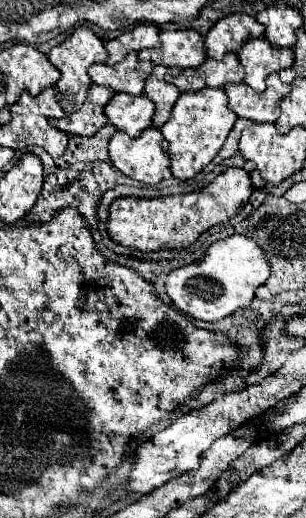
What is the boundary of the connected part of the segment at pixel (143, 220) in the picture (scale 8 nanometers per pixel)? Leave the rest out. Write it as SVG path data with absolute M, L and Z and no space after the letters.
M229 167L219 173L207 187L169 197L153 199L135 199L119 197L109 207L109 225L107 231L113 241L135 247L139 251L157 251L157 249L181 249L197 241L197 237L213 225L219 225L233 217L251 197L253 183L245 169Z

